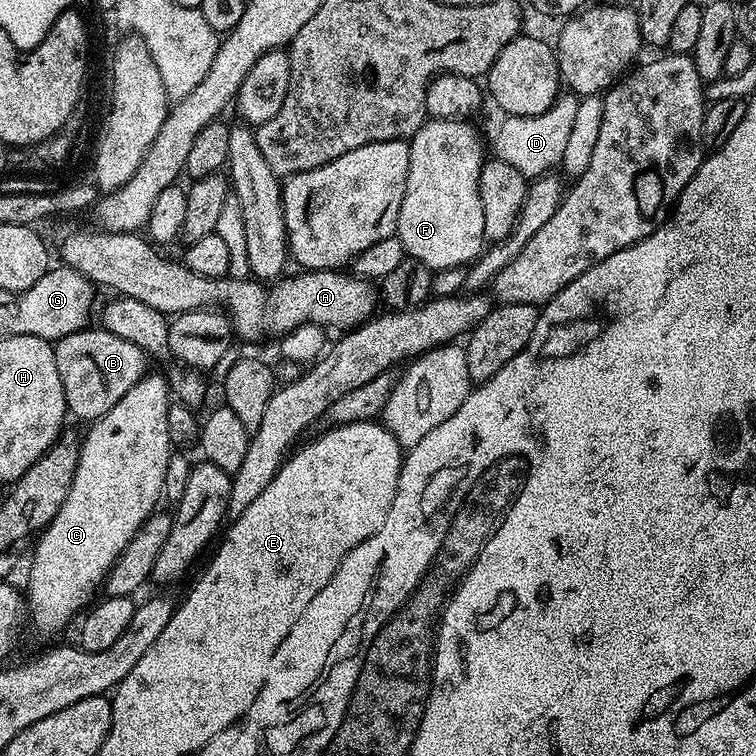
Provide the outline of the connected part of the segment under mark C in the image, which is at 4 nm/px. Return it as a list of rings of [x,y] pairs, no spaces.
[[[146,374],[137,384],[130,386],[130,390],[126,390],[124,397],[105,416],[91,421],[89,428],[92,429],[88,436],[86,432],[82,440],[78,470],[74,472],[74,482],[70,482],[70,494],[66,494],[62,510],[58,510],[56,517],[35,541],[36,549],[32,552],[32,565],[28,568],[26,612],[30,624],[38,631],[62,631],[93,603],[92,595],[101,591],[108,571],[122,550],[126,550],[130,538],[134,538],[136,531],[157,511],[159,504],[156,503],[161,503],[164,490],[162,478],[166,478],[166,462],[174,455],[172,428],[168,425],[168,400],[168,377]]]

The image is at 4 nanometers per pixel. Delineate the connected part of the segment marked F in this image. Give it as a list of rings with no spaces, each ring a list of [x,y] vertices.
[[[425,119],[408,145],[410,150],[410,174],[406,178],[406,194],[398,210],[398,222],[394,235],[399,238],[405,253],[411,259],[422,262],[433,273],[447,268],[464,268],[471,265],[486,248],[484,223],[482,222],[482,198],[478,194],[480,168],[486,159],[484,148],[476,128],[467,119]]]

